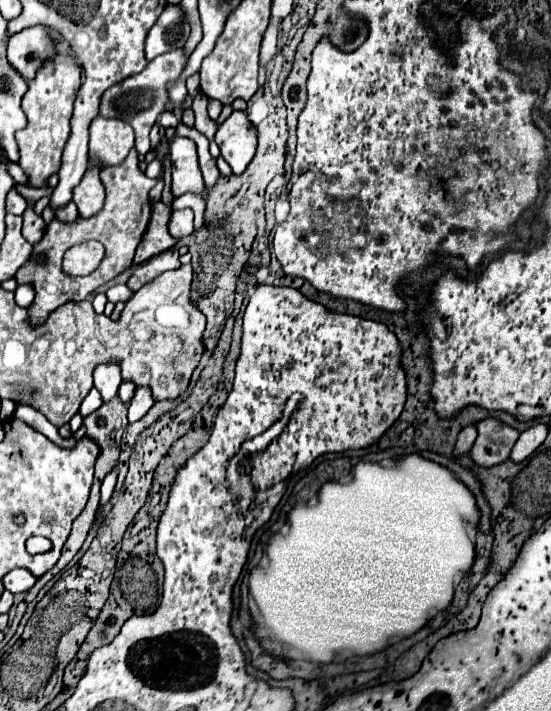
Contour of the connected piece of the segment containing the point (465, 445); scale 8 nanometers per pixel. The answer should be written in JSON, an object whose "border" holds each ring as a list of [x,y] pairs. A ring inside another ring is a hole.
{"border":[[[474,425],[464,427],[464,429],[460,431],[460,435],[458,435],[458,439],[456,439],[456,445],[454,445],[454,449],[452,449],[452,455],[454,455],[454,457],[460,457],[460,455],[468,453],[470,447],[472,447],[472,443],[474,443],[474,439],[476,439],[476,427],[474,427]]]}

